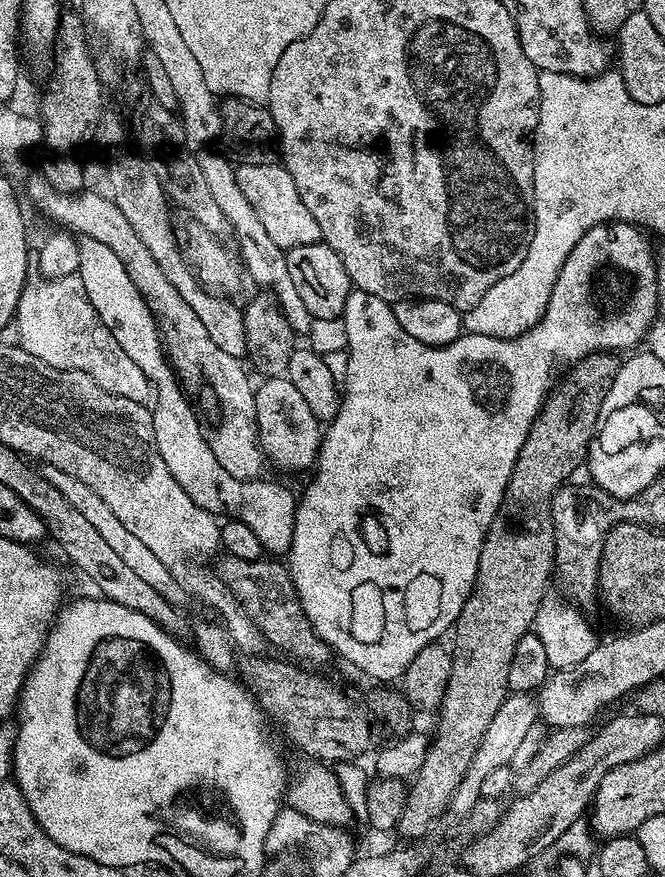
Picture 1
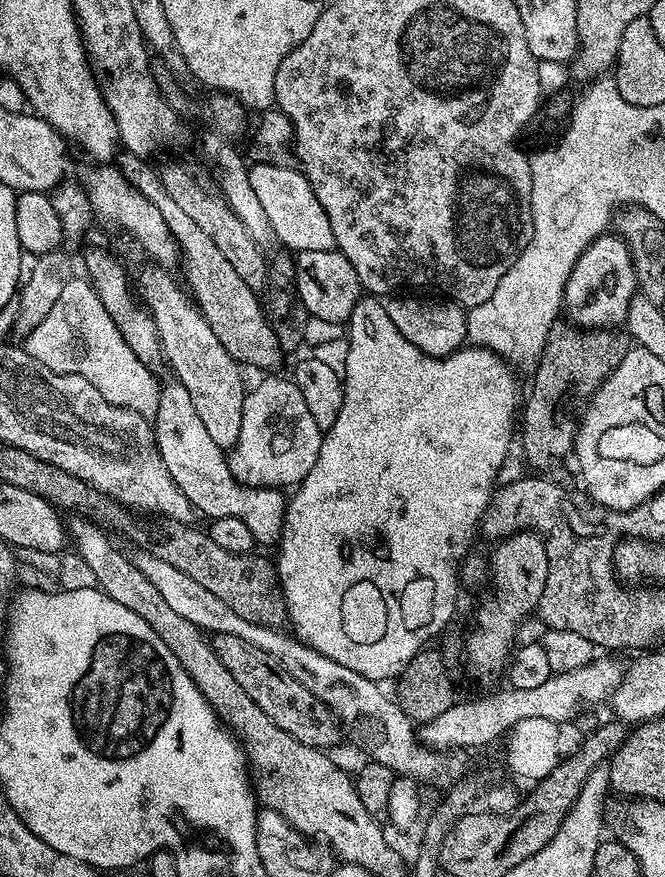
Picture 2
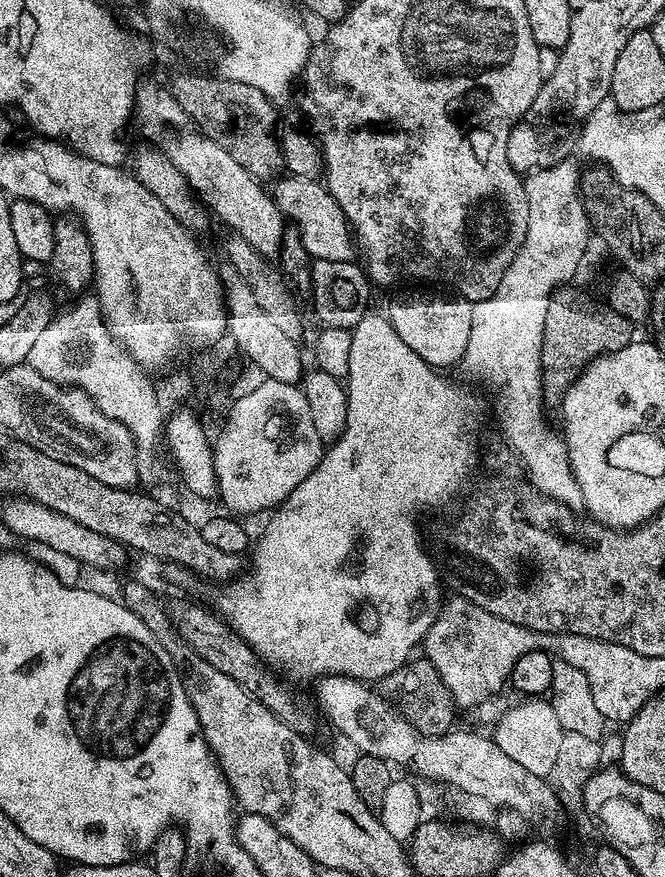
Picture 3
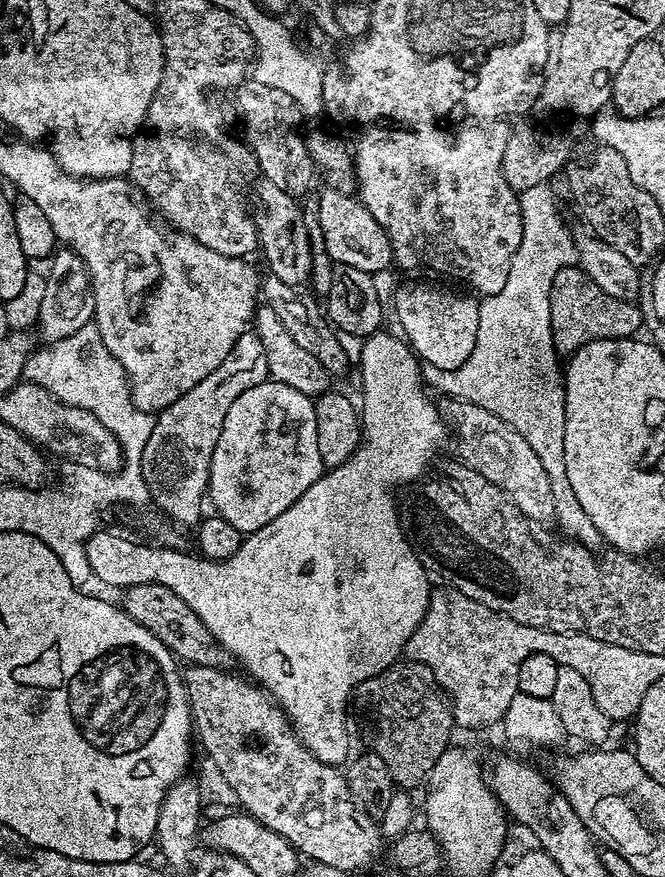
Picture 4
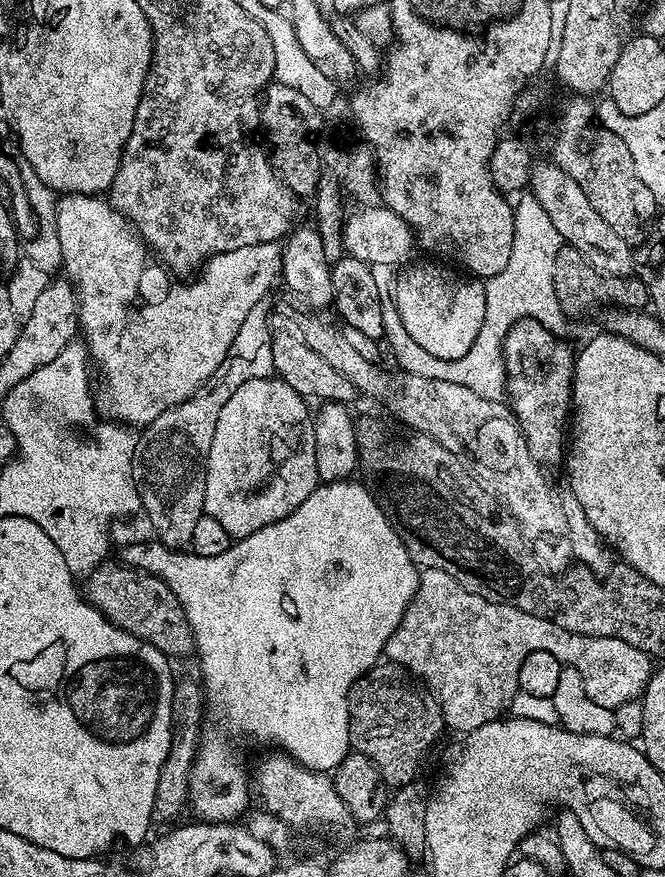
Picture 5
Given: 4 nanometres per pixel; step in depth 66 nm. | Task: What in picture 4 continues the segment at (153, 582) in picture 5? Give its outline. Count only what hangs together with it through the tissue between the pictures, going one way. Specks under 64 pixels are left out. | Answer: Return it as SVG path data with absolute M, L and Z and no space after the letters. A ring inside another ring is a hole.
M136 584L133 588L123 589L122 607L134 622L146 626L158 642L162 642L171 650L177 661L197 664L198 666L210 666L211 668L225 669L230 657L222 645L206 630L206 626L174 590L166 590L161 584Z

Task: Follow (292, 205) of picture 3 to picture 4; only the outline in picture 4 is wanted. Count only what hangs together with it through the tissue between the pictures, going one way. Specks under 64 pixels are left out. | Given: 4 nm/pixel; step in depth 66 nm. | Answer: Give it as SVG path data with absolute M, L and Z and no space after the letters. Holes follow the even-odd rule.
M340 192L337 196L324 196L320 200L320 232L324 235L324 248L336 264L354 266L363 272L381 272L393 263L392 243L378 226L378 222L364 208L355 195Z

